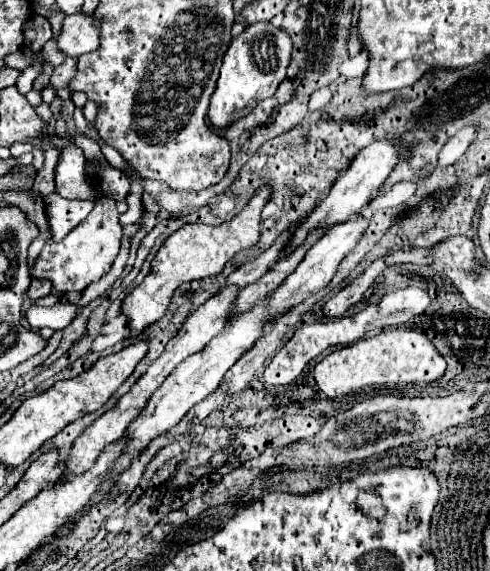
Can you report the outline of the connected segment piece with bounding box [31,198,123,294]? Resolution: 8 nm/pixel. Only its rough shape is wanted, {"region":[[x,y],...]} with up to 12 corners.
{"region":[[113,198],[59,244],[47,244],[31,276],[83,292],[109,272],[121,226]]}

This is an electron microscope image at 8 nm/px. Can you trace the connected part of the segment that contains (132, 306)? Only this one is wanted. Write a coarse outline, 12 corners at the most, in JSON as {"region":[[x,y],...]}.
{"region":[[271,188],[219,226],[185,224],[123,300],[131,338],[165,314],[177,286],[219,274],[261,238]]}

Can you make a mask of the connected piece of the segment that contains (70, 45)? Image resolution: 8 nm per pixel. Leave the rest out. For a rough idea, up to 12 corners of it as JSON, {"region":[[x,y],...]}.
{"region":[[83,14],[67,16],[57,36],[65,58],[99,46],[99,30]]}

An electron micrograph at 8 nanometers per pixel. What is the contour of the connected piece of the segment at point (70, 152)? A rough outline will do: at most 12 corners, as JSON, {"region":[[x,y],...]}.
{"region":[[61,148],[57,192],[69,200],[95,200],[99,184],[85,178],[85,154]]}

